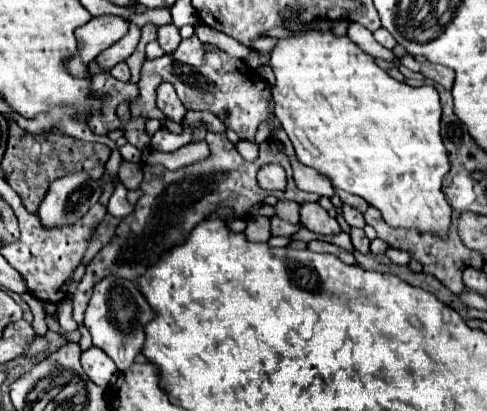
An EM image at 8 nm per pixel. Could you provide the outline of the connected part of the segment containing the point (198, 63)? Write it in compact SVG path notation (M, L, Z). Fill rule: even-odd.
M196 35L190 39L182 39L182 43L178 45L178 49L174 53L162 55L160 59L154 59L154 61L144 61L142 77L138 81L140 95L130 103L132 117L140 117L140 119L148 117L148 101L154 99L156 87L162 81L168 81L174 85L174 89L186 109L214 113L216 117L220 117L224 121L224 125L228 129L236 131L238 137L246 139L246 141L254 141L254 133L256 133L258 125L266 117L270 117L270 111L268 111L270 85L264 79L260 79L258 73L254 73L244 61L230 59L216 47L206 49L206 45L202 41L198 41ZM234 91L236 91L236 105L232 103Z

